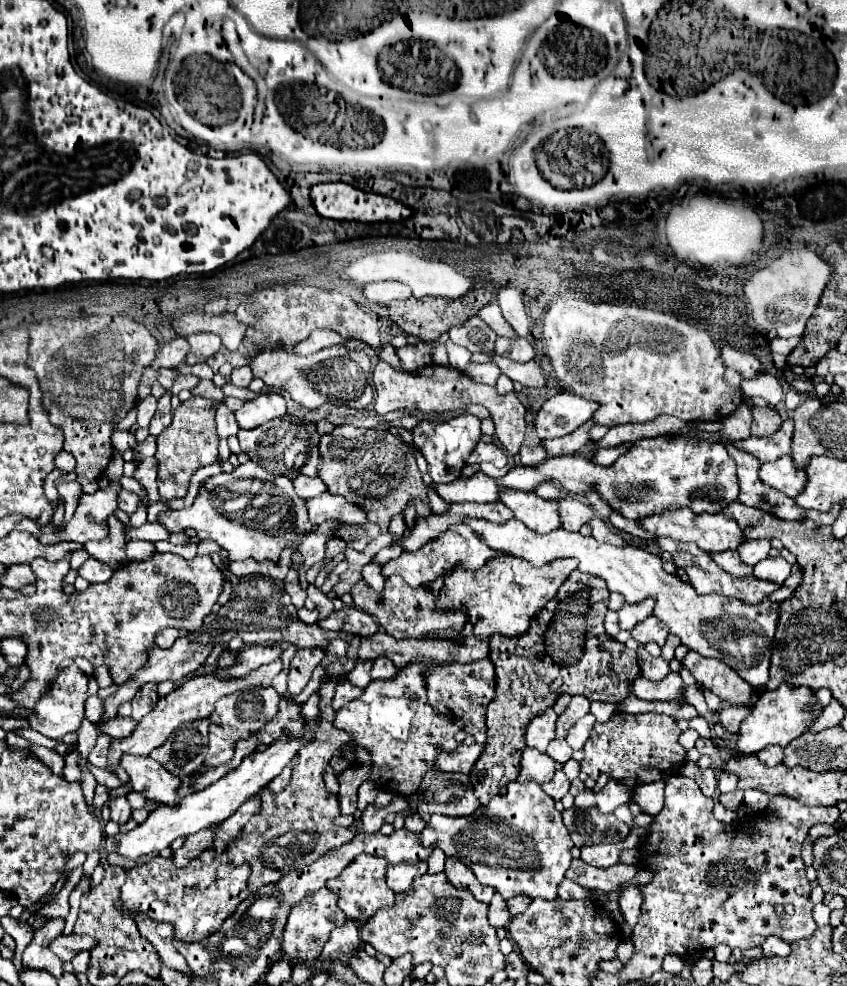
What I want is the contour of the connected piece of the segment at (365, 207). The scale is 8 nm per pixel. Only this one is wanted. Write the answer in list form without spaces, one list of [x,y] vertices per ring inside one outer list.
[[[318,183],[310,191],[310,199],[318,211],[318,215],[328,217],[328,219],[338,219],[338,221],[362,221],[362,223],[376,223],[376,221],[402,221],[414,215],[410,207],[404,203],[390,199],[386,195],[376,195],[376,193],[366,193],[360,191],[352,185],[346,183]]]

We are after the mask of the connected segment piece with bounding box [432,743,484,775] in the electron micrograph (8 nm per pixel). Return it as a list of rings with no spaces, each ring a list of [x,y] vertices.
[[[474,743],[474,745],[470,745],[470,747],[466,747],[466,745],[460,745],[454,753],[440,753],[438,757],[436,757],[436,763],[433,764],[433,771],[446,771],[446,773],[470,773],[470,769],[472,769],[472,765],[476,763],[476,759],[480,757],[480,751],[482,751],[484,747],[482,745],[478,745],[478,743]]]

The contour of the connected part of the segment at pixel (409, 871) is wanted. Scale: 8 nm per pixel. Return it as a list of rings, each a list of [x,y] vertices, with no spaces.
[[[426,861],[416,863],[416,865],[410,865],[410,863],[388,865],[388,875],[386,875],[388,887],[394,893],[404,893],[412,885],[412,879],[418,877],[420,873],[424,873],[424,871],[426,871]]]

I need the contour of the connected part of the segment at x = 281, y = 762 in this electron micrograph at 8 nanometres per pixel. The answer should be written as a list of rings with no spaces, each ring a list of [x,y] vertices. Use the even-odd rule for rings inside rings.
[[[314,693],[304,705],[302,705],[302,717],[306,721],[306,729],[304,729],[304,737],[302,739],[294,739],[290,743],[284,741],[276,741],[274,745],[266,747],[266,751],[254,751],[252,755],[244,757],[244,761],[230,773],[226,773],[222,779],[218,779],[216,783],[208,785],[202,791],[190,793],[182,799],[180,807],[156,807],[148,819],[144,823],[140,823],[136,829],[128,831],[128,833],[118,833],[114,837],[106,837],[106,851],[108,853],[118,853],[126,859],[138,859],[142,855],[154,853],[154,851],[162,851],[166,847],[172,845],[174,839],[178,837],[186,837],[192,835],[200,829],[206,829],[210,825],[222,823],[224,819],[228,819],[230,815],[236,813],[236,809],[254,793],[258,793],[262,787],[266,787],[276,775],[280,775],[280,771],[290,763],[290,759],[298,753],[298,749],[308,743],[308,735],[312,735],[312,727],[316,727],[316,717],[318,717],[318,693]]]

